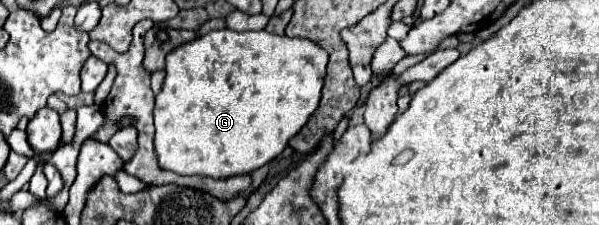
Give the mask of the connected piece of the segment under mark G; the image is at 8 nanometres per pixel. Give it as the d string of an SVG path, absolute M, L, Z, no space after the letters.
M211 31L207 35L201 35L189 43L183 43L181 47L177 47L175 51L171 51L167 55L167 67L165 67L165 83L161 93L155 97L155 109L153 109L153 117L155 117L155 155L159 161L159 167L165 171L175 171L179 175L203 175L203 177L213 177L213 179L221 179L221 177L233 177L233 175L249 175L255 169L263 167L265 163L273 161L285 147L287 141L307 123L307 119L311 117L311 113L317 109L319 99L321 99L321 87L323 87L323 77L325 77L325 65L327 65L327 53L315 45L309 39L291 39L291 37L281 37L281 35L273 35L267 31L245 31L245 33L237 33L237 31Z

